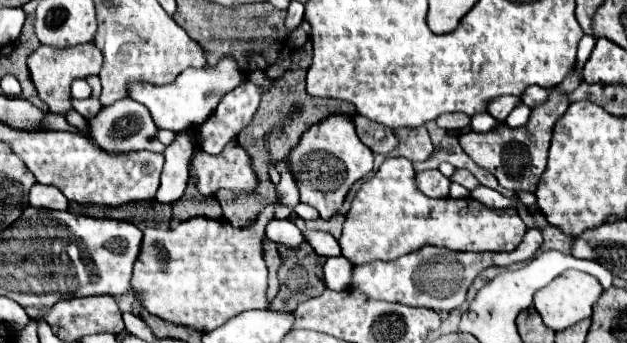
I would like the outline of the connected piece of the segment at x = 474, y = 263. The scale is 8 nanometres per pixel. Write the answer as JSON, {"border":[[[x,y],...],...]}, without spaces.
{"border":[[[528,229],[522,243],[510,253],[486,253],[486,251],[484,253],[460,253],[460,251],[450,251],[444,247],[426,245],[420,251],[412,251],[408,255],[398,257],[396,261],[388,261],[388,263],[372,261],[372,263],[354,267],[352,285],[372,299],[428,307],[434,311],[452,311],[466,301],[466,291],[480,271],[492,265],[510,267],[516,261],[528,261],[536,255],[540,245],[542,245],[542,233],[538,229]]]}

